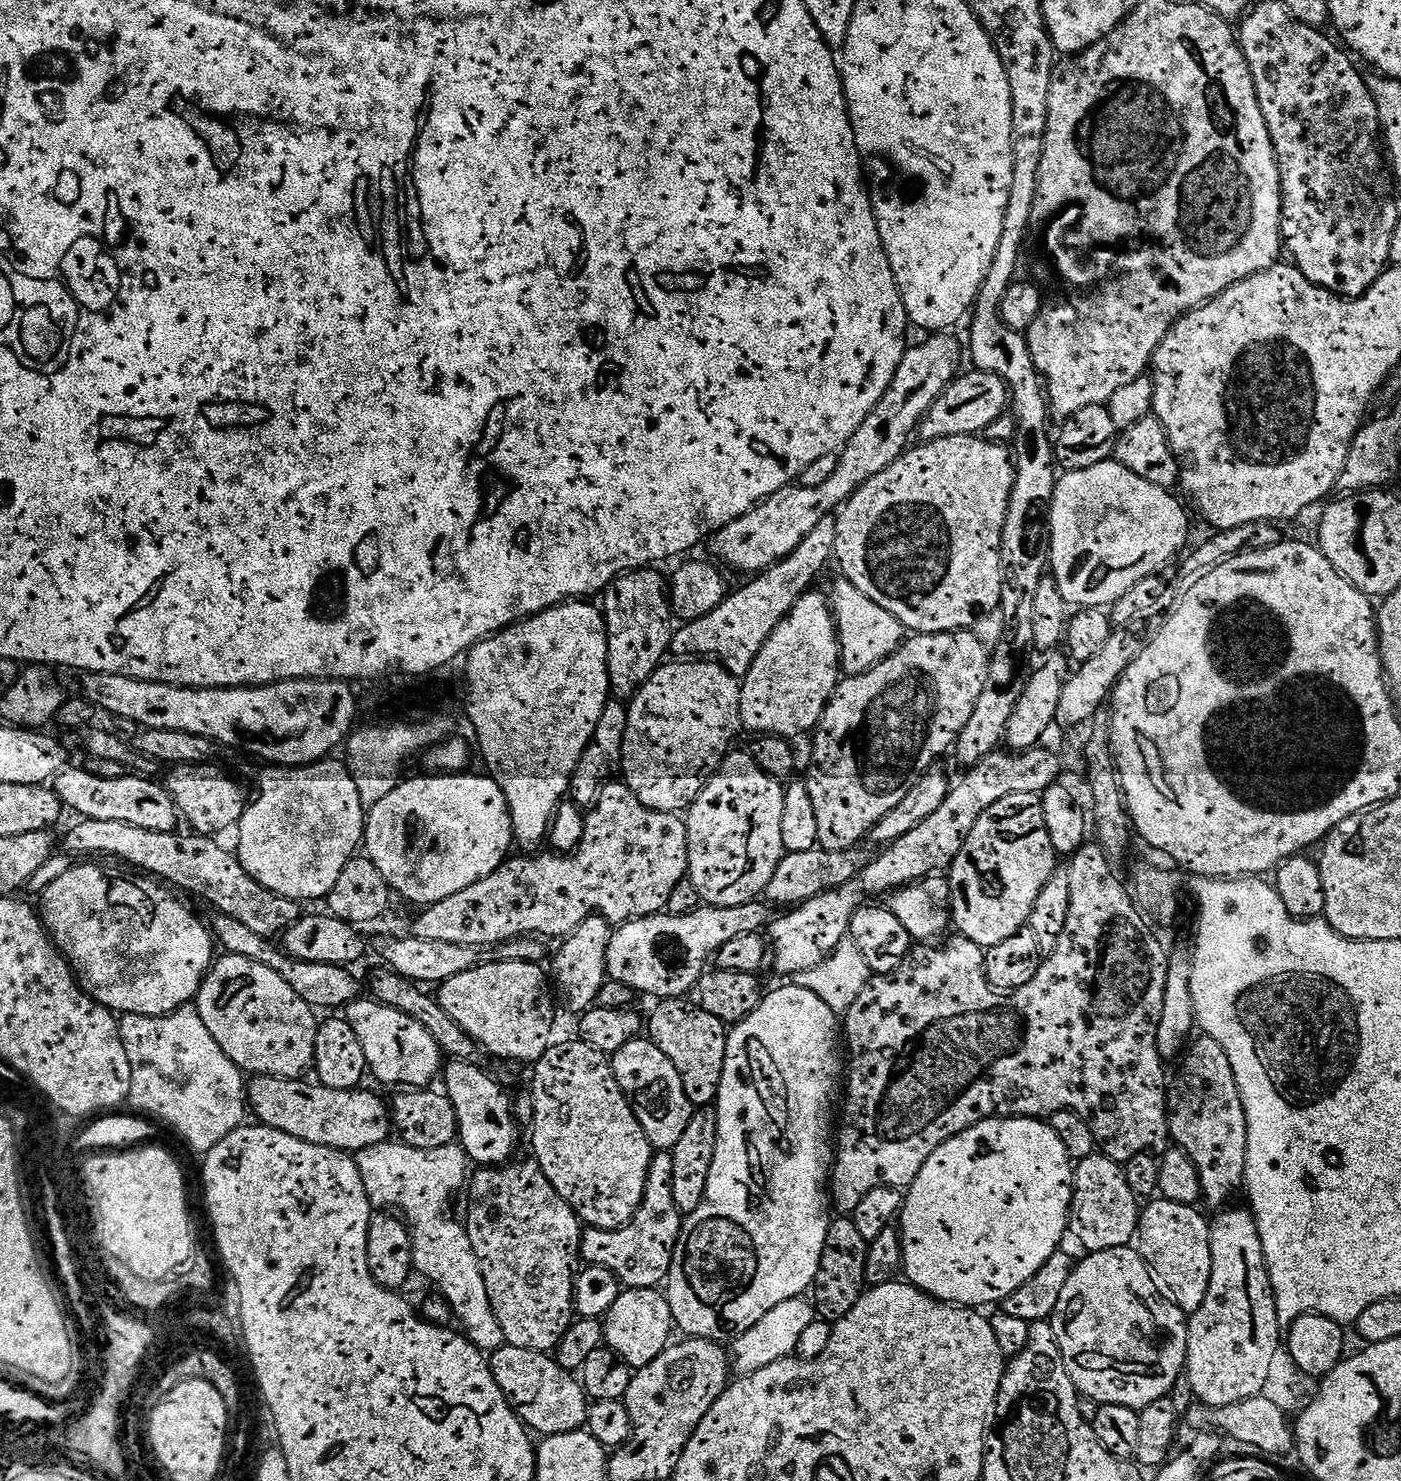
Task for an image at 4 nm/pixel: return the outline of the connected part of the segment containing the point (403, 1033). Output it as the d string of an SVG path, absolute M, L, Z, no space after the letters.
M372 1002L360 1003L353 1003L347 1009L346 1016L357 1034L371 1074L373 1072L386 1086L404 1086L400 1088L412 1090L424 1088L439 1077L442 1052L431 1033L419 1021L394 1008L377 1006Z

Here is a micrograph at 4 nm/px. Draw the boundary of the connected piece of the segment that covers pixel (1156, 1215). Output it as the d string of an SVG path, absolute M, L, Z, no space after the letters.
M1165 1198L1157 1199L1148 1209L1145 1207L1139 1217L1138 1251L1156 1277L1161 1293L1176 1296L1172 1298L1180 1311L1193 1314L1204 1304L1206 1293L1214 1280L1212 1229L1209 1221L1204 1221L1205 1213L1199 1207Z

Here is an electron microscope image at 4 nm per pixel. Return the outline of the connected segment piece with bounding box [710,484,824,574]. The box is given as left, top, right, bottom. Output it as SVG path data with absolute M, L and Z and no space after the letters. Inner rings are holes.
M789 485L783 492L777 492L769 496L767 501L757 505L746 515L741 516L735 522L726 525L726 527L715 533L710 542L715 556L738 570L758 574L791 555L801 542L807 541L812 536L808 528L814 531L815 528L812 524L816 526L820 524L816 521L816 516L820 516L820 504L824 504L824 500L816 500L814 486L802 488L798 485Z

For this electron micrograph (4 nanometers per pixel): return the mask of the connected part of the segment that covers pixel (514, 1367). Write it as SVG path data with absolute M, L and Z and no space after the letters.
M502 1347L491 1353L493 1382L510 1403L518 1419L541 1437L579 1432L588 1419L589 1403L581 1381L573 1378L551 1355L533 1352L530 1348Z

